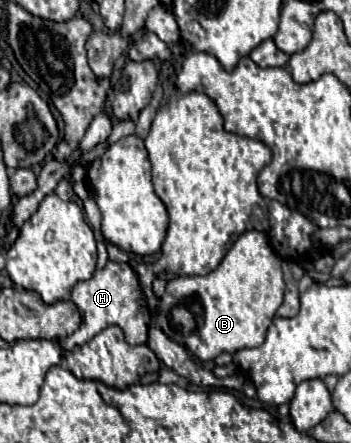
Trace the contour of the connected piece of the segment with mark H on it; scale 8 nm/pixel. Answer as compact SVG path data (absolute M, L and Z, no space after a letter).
M106 263L106 267L96 271L92 279L80 281L74 285L74 289L70 293L70 301L78 307L80 315L82 315L82 327L68 339L70 345L84 345L110 323L122 325L130 345L144 345L148 341L148 327L152 321L151 310L148 309L146 297L142 293L138 275L132 271L130 265Z

